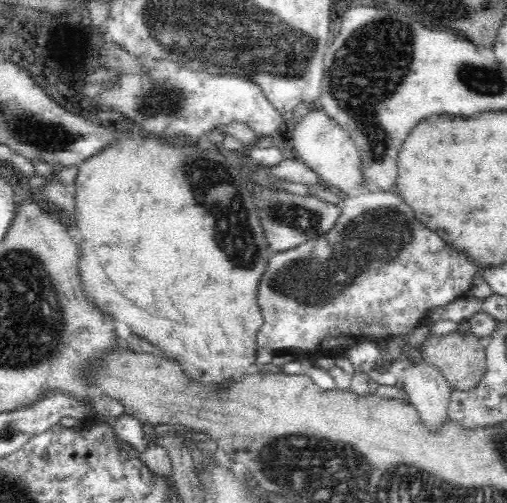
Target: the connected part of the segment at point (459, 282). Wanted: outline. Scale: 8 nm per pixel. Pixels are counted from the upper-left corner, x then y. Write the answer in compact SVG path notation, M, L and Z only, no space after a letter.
M374 189L360 191L357 194L349 195L340 209L341 213L337 221L333 225L333 229L325 233L318 234L317 237L309 238L301 245L297 245L293 249L284 252L274 252L268 258L268 265L265 268L265 277L261 277L260 283L260 307L264 313L264 323L261 324L257 341L258 348L264 348L278 355L279 359L285 354L287 357L292 351L307 351L307 353L317 353L317 355L331 355L335 351L343 351L349 349L351 343L362 343L363 341L371 341L373 339L387 339L387 337L397 337L397 335L409 335L423 317L427 318L429 312L434 308L446 307L453 304L453 301L459 300L468 294L469 287L476 275L476 267L473 262L462 254L459 250L455 250L449 246L447 242L424 225L412 209L407 205L395 189L383 190Z

